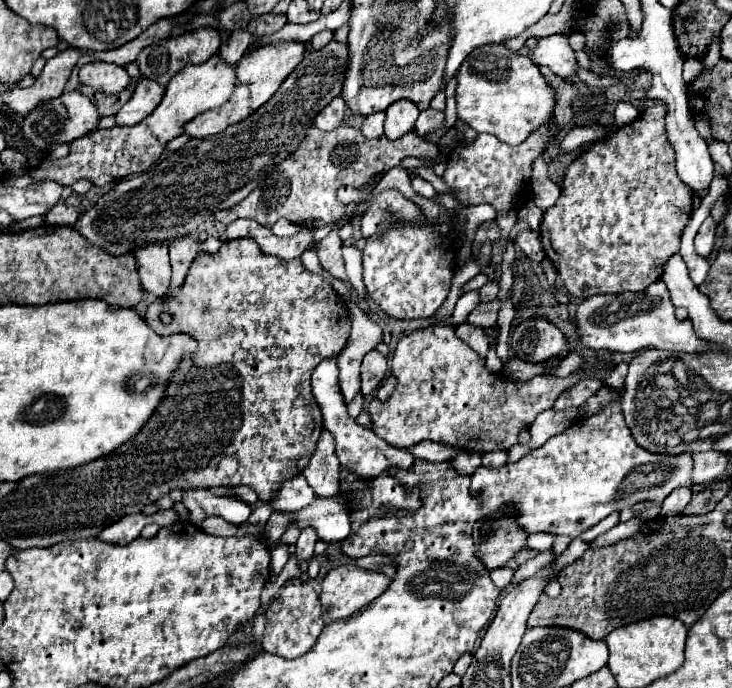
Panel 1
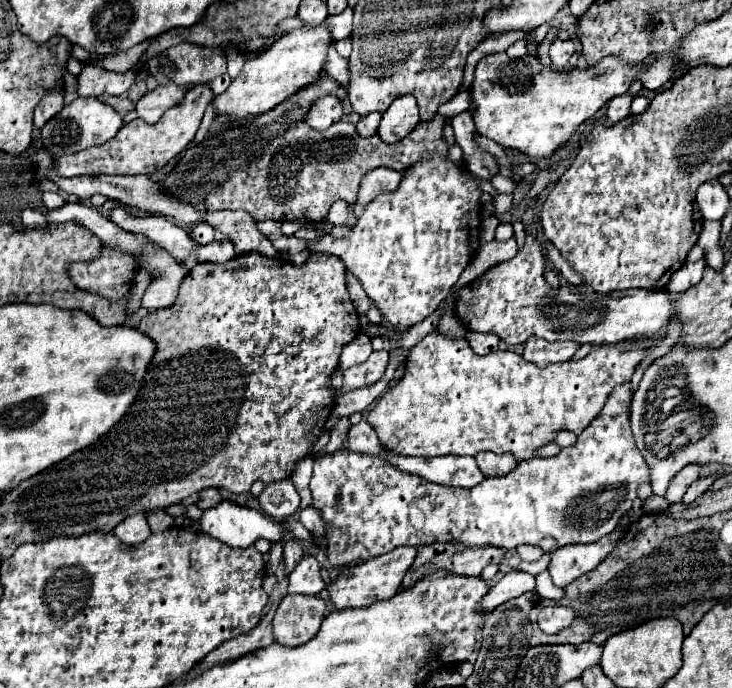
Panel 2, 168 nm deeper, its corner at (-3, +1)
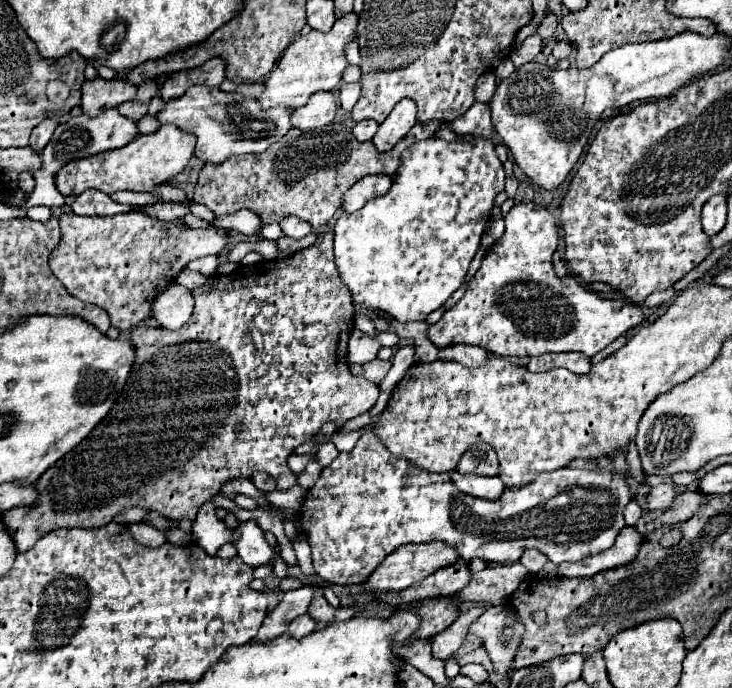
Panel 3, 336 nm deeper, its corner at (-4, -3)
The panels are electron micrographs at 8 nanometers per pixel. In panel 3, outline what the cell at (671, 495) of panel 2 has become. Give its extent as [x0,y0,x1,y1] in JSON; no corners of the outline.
[648,483,678,511]

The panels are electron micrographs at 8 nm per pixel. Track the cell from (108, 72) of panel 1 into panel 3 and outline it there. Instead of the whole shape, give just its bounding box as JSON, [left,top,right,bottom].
[82,79,136,117]

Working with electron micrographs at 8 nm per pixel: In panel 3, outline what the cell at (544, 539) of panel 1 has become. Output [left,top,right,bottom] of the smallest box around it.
[520,549,546,573]

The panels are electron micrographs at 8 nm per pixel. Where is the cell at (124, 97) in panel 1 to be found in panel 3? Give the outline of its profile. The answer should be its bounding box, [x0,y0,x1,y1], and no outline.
[116,99,148,121]

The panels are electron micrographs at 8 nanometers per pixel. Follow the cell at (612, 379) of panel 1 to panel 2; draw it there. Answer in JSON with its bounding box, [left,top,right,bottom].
[311,385,649,567]

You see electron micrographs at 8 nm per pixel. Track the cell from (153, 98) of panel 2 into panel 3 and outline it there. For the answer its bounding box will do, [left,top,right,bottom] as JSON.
[156,85,292,163]

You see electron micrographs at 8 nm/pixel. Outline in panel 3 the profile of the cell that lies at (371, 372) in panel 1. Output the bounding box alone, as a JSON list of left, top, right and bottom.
[362,359,390,383]

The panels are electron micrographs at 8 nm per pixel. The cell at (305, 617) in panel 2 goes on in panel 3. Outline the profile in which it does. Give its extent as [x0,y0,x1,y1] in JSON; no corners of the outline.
[288,613,316,639]

